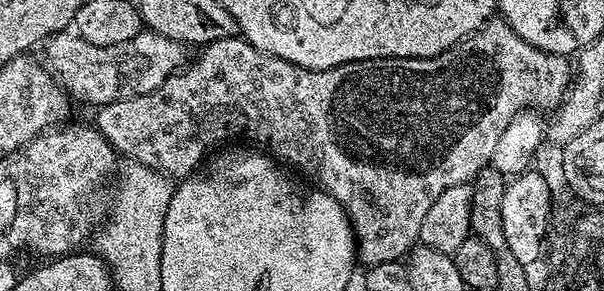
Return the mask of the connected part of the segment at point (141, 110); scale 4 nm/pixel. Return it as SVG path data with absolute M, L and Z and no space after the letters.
M497 16L490 18L474 34L468 34L463 41L456 42L454 46L439 52L434 58L372 58L358 62L344 62L326 70L308 70L291 64L287 60L279 60L275 56L259 52L240 36L215 40L198 54L201 55L194 62L192 59L184 69L172 74L162 86L155 88L155 92L147 92L143 96L134 98L124 98L118 102L108 102L100 107L96 111L96 130L109 141L118 155L126 154L129 162L142 162L147 168L158 170L160 174L165 174L171 180L189 177L204 163L214 147L228 143L225 142L228 138L233 138L246 130L257 141L254 143L258 147L264 148L282 163L296 168L302 175L310 174L314 178L312 181L320 189L326 190L328 194L335 196L335 200L339 200L339 204L349 214L349 222L353 225L353 236L357 240L357 257L362 263L365 262L366 267L404 259L409 251L418 245L423 220L427 217L431 204L435 204L435 200L439 200L439 196L443 196L447 188L472 183L477 173L492 163L495 143L499 141L499 136L503 136L503 128L507 128L507 124L515 115L530 108L537 112L556 110L565 101L565 92L571 81L571 62L566 55L543 52L527 44L523 36L516 34L504 20Z

